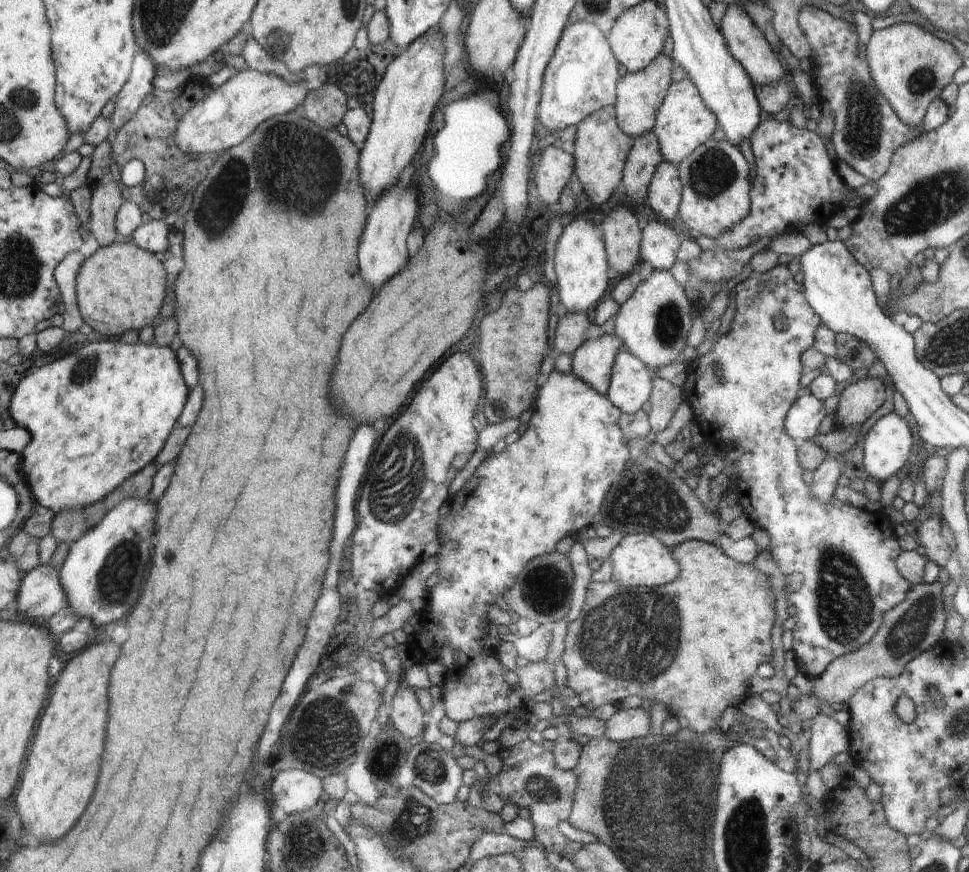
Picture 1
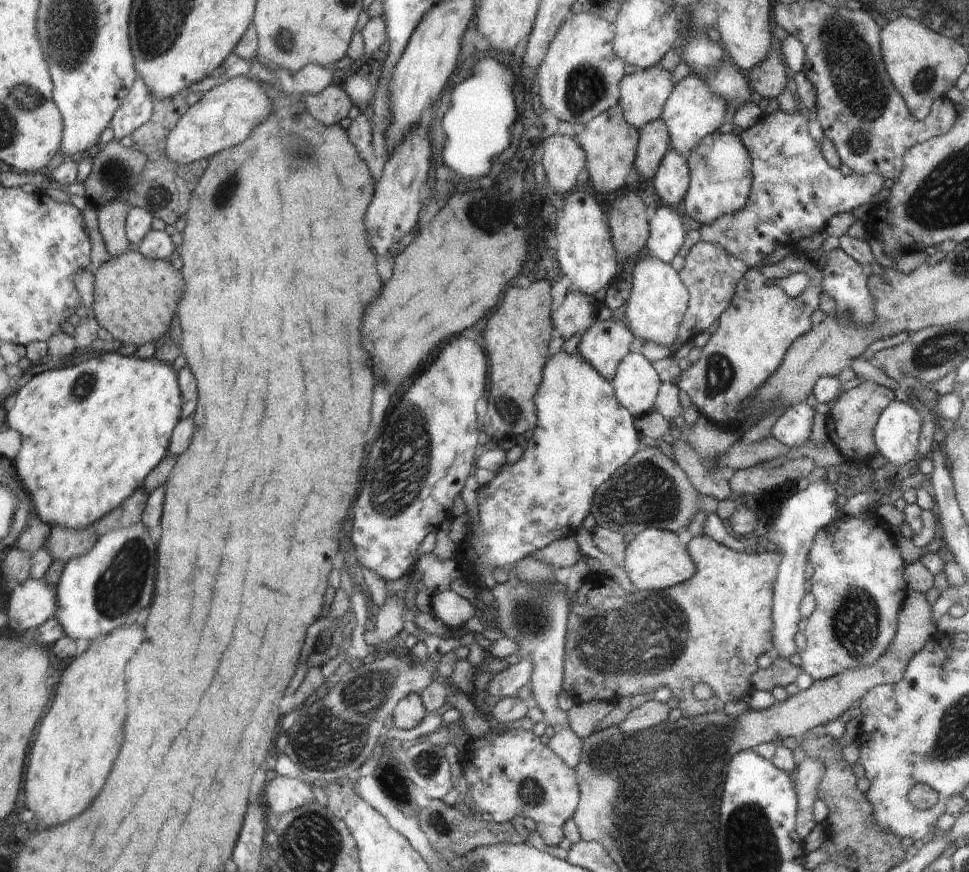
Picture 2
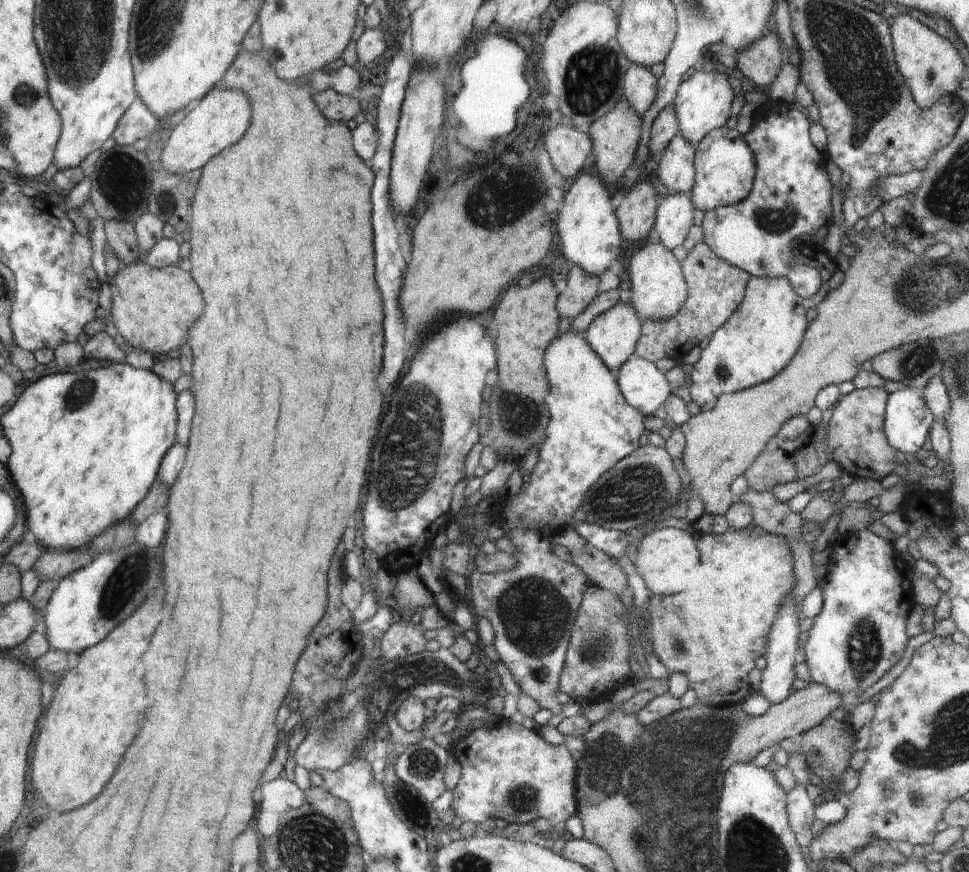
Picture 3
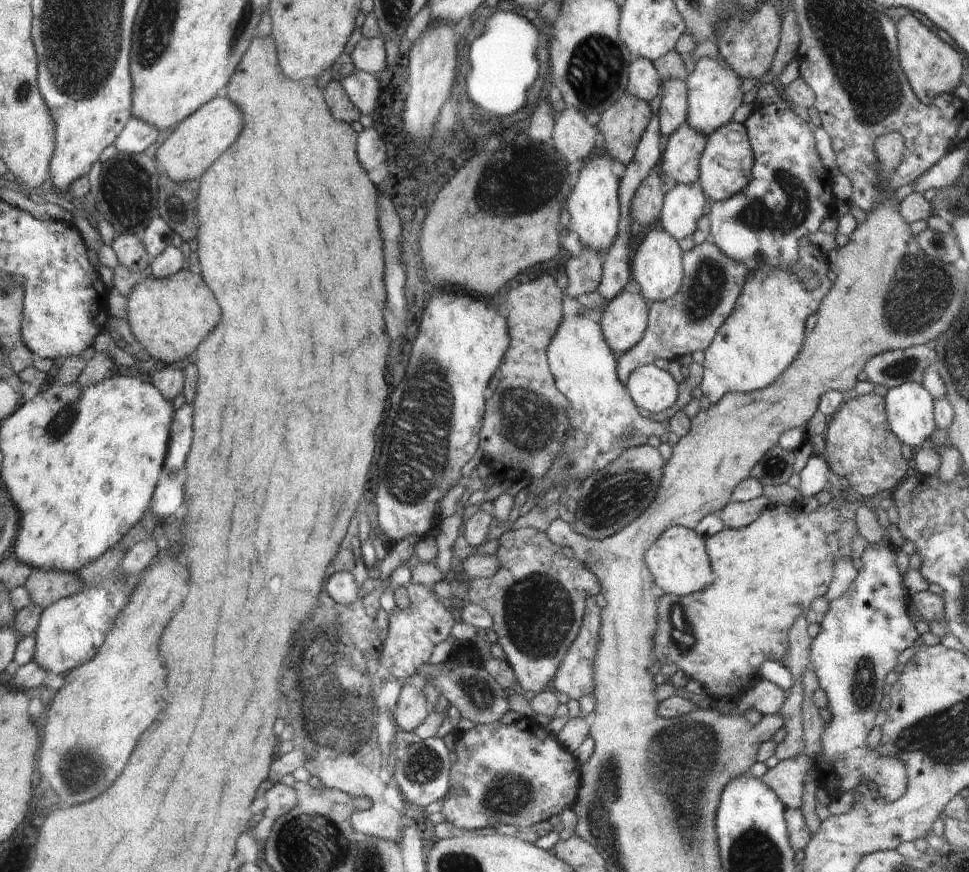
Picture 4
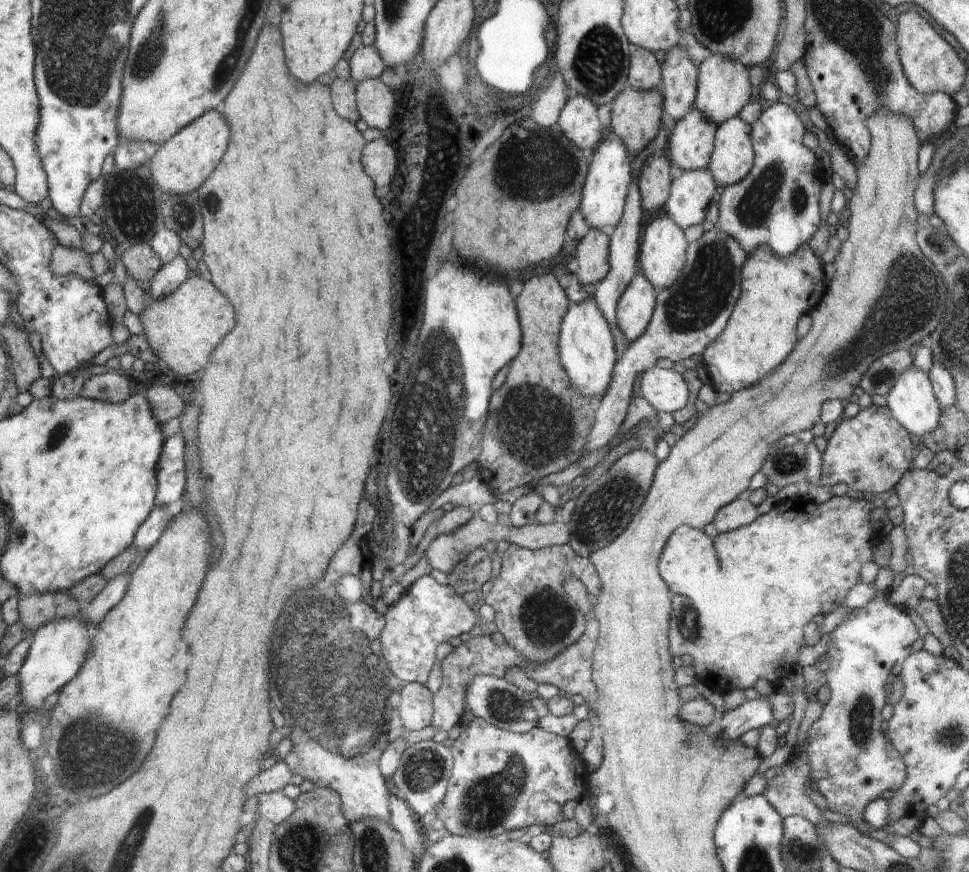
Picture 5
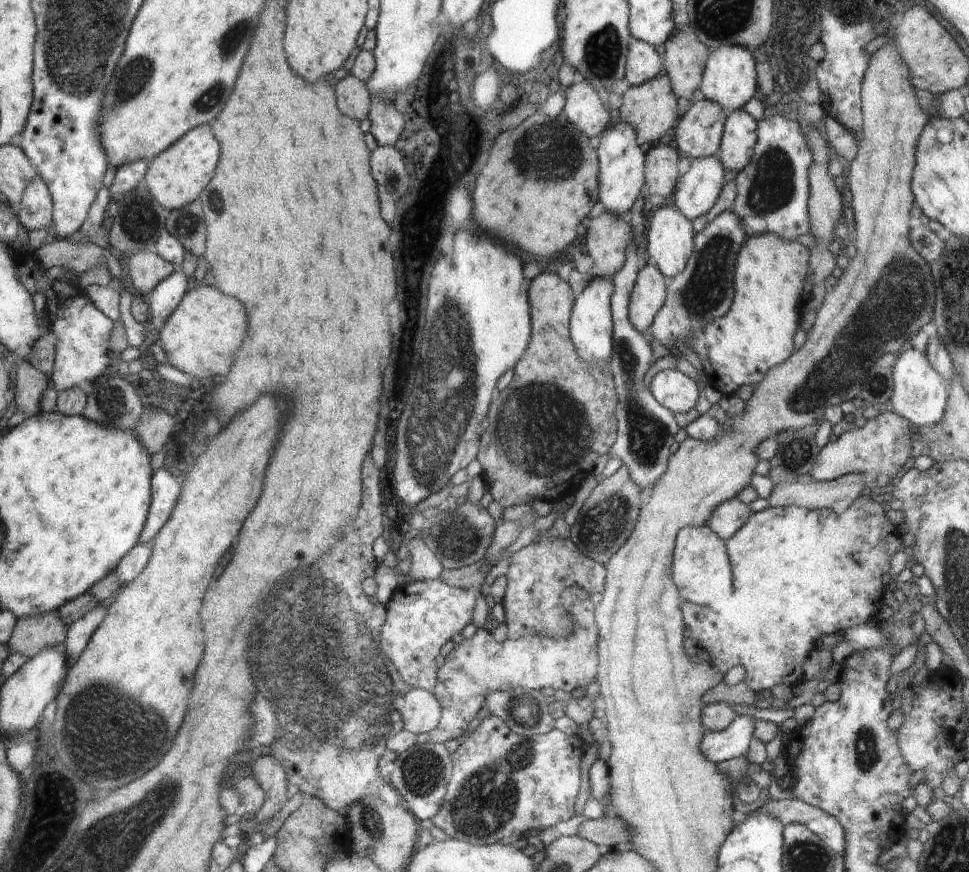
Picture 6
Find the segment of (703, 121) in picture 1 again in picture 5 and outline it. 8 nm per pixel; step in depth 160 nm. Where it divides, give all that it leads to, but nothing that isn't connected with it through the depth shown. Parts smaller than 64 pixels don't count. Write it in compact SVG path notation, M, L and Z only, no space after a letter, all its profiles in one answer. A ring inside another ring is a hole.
M711 54L698 67L695 108L701 110L709 121L714 121L718 125L738 115L740 110L749 103L752 88L749 69L745 64L732 57Z

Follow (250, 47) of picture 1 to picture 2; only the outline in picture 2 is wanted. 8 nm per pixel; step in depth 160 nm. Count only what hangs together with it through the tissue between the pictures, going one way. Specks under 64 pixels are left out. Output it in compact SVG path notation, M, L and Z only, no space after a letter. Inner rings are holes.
M312 63L305 66L294 74L284 69L274 69L273 72L278 75L276 85L284 94L290 96L294 94L316 94L324 90L328 85L334 84L334 71L332 68L319 66Z

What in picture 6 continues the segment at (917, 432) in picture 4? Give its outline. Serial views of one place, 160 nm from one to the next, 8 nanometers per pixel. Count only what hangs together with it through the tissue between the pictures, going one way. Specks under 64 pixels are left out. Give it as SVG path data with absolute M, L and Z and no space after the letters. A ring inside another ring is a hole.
M909 345L897 355L893 366L893 395L891 401L894 412L916 426L932 426L936 424L946 412L949 392L946 381L938 374L926 353L917 351Z

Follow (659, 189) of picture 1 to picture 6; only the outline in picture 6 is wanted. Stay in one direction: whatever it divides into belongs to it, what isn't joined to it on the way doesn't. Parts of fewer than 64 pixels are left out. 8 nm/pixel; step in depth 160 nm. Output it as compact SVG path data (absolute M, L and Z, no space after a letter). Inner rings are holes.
M703 99L691 106L674 131L677 149L685 156L711 157L718 155L727 112L715 102Z

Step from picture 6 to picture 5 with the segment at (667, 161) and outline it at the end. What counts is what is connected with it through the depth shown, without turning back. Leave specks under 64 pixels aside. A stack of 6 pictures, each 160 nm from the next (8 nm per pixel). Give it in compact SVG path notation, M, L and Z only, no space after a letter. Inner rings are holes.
M658 153L650 156L641 169L640 194L643 194L644 210L648 212L657 211L668 200L668 192L671 192L670 180L673 180L668 161Z

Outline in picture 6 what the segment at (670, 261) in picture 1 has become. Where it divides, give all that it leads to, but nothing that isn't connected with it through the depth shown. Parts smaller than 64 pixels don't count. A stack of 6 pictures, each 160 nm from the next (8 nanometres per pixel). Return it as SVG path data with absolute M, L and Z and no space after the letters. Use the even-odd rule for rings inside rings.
M718 155L694 159L688 172L680 176L679 186L674 193L675 206L691 220L708 214L725 183L724 172Z

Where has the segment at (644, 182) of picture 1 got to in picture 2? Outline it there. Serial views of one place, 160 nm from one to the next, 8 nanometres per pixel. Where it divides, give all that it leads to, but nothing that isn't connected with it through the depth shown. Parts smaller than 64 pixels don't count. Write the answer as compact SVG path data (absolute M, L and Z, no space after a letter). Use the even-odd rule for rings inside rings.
M663 117L649 122L640 128L639 156L636 157L636 168L646 179L654 178L671 148L670 131Z

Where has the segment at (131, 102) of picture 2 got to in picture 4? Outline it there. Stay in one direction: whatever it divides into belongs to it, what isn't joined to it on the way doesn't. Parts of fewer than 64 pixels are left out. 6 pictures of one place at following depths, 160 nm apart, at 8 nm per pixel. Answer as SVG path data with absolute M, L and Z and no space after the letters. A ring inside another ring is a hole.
M131 117L113 145L118 151L128 154L152 152L152 144L158 140L158 136L160 136L160 131L157 128Z

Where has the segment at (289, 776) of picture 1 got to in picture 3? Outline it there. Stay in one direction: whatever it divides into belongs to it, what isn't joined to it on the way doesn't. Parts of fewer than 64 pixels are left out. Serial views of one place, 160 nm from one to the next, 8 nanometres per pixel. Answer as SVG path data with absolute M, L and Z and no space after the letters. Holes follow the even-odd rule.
M278 778L262 786L262 808L270 812L287 812L304 804L304 790L294 782Z

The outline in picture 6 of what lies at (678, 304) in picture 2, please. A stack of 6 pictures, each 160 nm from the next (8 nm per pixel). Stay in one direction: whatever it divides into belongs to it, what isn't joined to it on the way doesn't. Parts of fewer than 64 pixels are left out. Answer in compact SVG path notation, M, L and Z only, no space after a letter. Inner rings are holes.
M675 205L660 207L650 220L647 253L650 263L659 267L669 278L682 273L695 250L695 230L691 219Z

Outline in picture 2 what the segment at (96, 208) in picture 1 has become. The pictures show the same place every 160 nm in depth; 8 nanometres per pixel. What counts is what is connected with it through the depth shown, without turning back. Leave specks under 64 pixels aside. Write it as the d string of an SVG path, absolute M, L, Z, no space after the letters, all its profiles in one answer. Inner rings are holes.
M122 200L109 202L103 207L96 207L99 229L107 246L108 254L113 257L122 256L128 251L126 206Z

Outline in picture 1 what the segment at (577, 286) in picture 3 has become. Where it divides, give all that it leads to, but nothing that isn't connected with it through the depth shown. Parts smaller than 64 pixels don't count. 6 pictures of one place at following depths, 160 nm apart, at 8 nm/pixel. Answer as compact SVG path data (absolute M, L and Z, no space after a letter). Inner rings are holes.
M565 312L560 316L553 336L553 348L559 354L571 355L587 340L588 312Z

